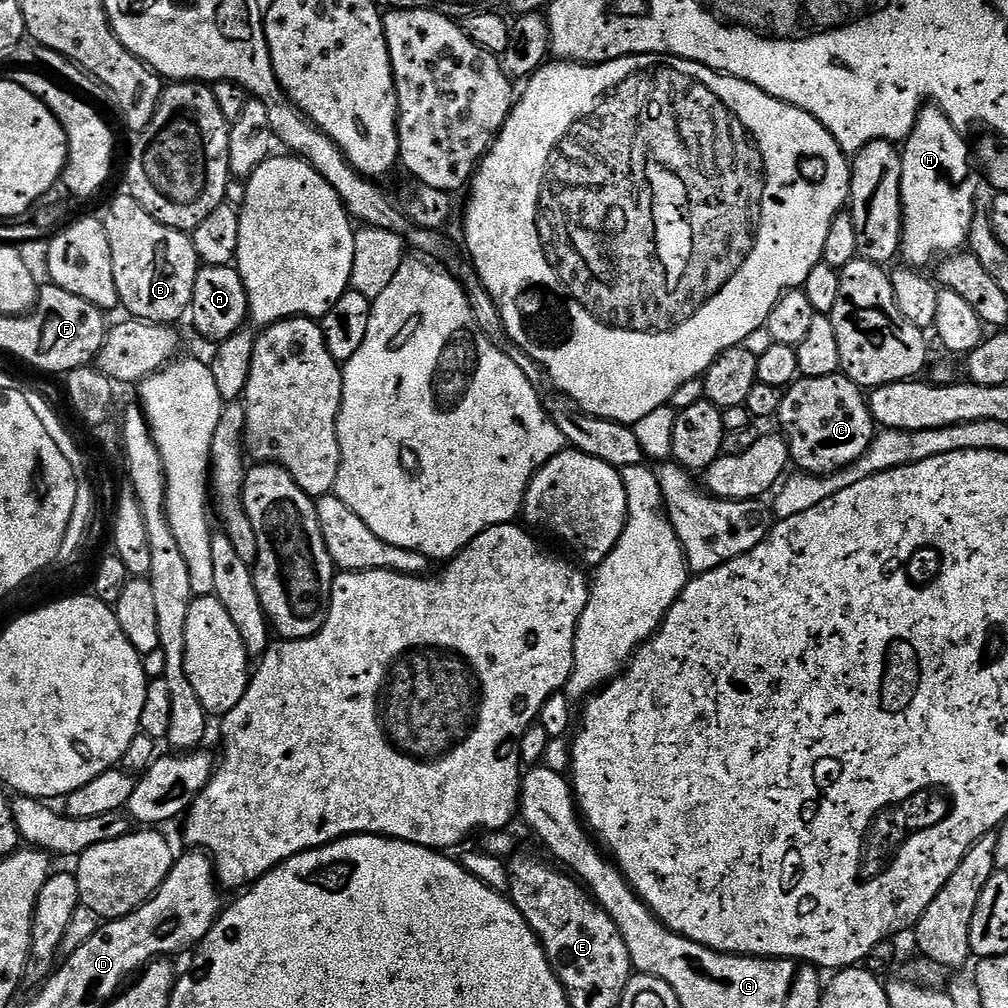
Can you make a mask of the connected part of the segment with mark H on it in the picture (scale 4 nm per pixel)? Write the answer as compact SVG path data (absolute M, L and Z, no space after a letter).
M928 102L923 105L916 119L916 124L907 140L903 141L900 157L902 158L902 186L900 197L904 207L904 230L902 233L902 256L911 267L927 269L927 264L935 265L949 256L955 256L960 248L969 243L972 230L978 220L976 215L976 195L982 188L982 176L974 167L974 152L964 141L964 136L957 125L950 122L937 104Z

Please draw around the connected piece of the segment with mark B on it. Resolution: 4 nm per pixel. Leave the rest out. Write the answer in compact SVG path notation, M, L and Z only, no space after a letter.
M123 194L112 200L108 213L102 216L106 238L110 238L110 258L114 266L114 282L118 286L118 294L123 311L128 311L129 317L145 320L147 324L175 325L175 320L185 319L186 313L192 307L194 282L200 273L201 262L192 245L191 235L180 232L176 228L158 222L147 210L131 196Z

